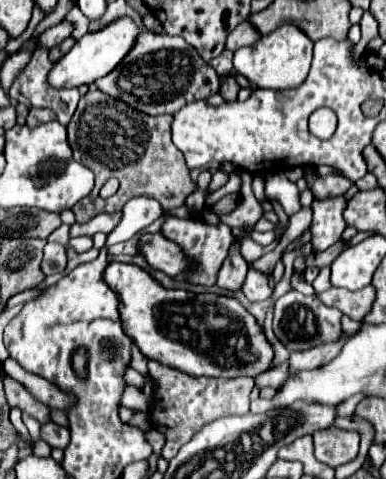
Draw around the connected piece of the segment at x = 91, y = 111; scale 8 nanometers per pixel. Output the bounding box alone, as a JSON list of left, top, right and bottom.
[69,88,197,222]

